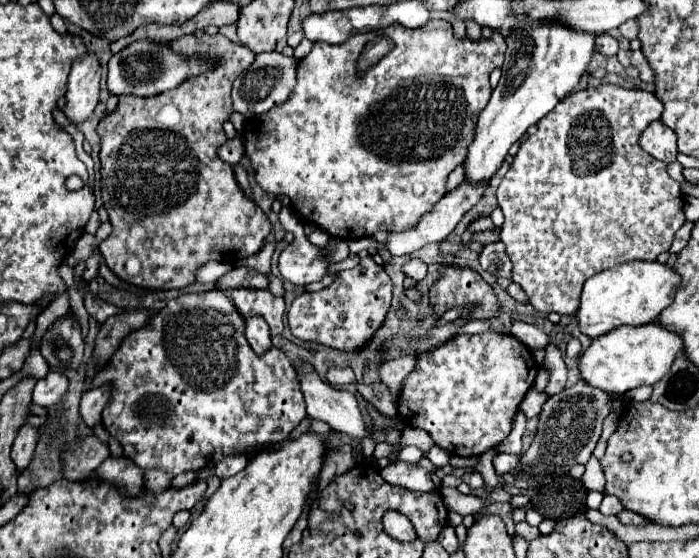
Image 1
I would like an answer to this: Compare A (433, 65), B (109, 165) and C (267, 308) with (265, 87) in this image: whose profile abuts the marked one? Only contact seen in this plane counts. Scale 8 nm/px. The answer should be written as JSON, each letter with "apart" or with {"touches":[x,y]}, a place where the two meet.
{"A":{"touches":[284,101]},"B":{"touches":[234,81]},"C":"apart"}

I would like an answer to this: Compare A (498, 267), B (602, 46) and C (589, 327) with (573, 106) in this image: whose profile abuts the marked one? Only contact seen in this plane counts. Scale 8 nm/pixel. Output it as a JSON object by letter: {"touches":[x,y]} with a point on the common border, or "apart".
{"A":{"touches":[508,256]},"B":"apart","C":{"touches":[605,270]}}

